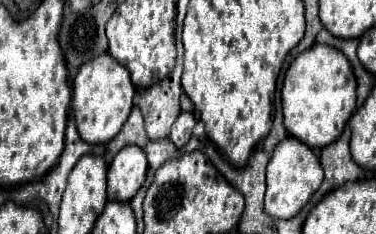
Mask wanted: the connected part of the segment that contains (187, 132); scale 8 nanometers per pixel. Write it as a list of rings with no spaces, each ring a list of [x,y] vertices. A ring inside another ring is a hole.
[[[181,112],[181,114],[179,114],[179,118],[177,118],[177,122],[173,124],[171,134],[169,134],[169,140],[175,144],[175,148],[183,148],[183,146],[189,142],[189,138],[191,138],[191,134],[193,134],[195,122],[197,122],[195,114],[191,114],[191,112]]]

